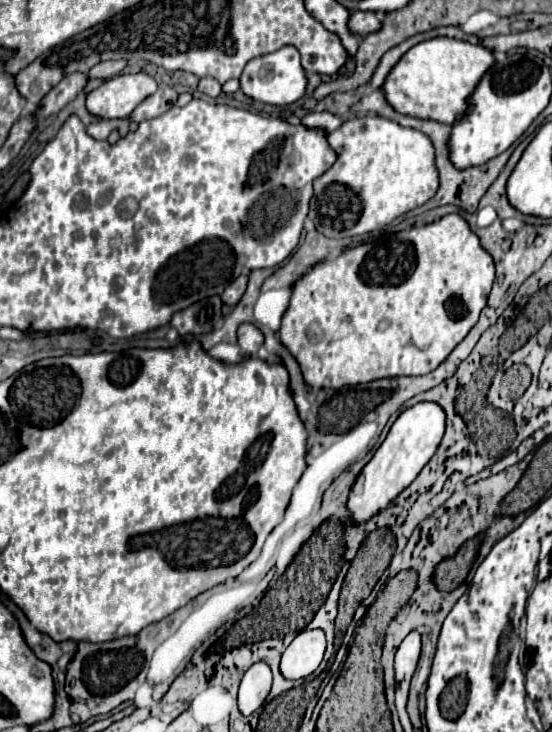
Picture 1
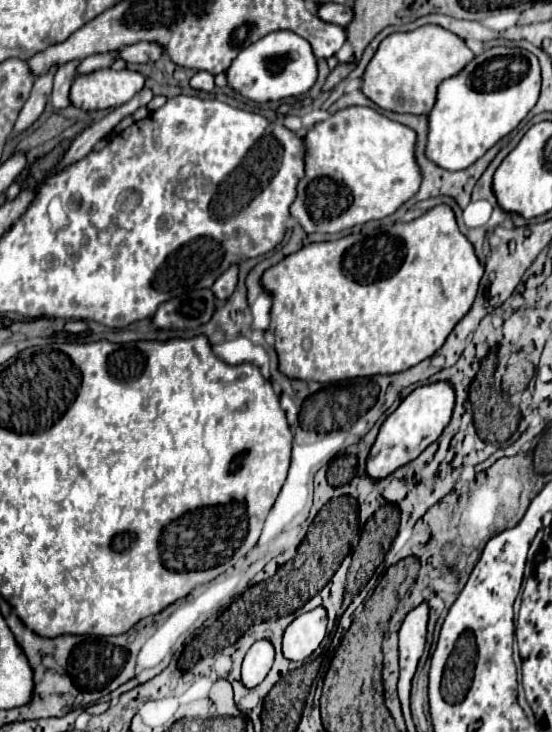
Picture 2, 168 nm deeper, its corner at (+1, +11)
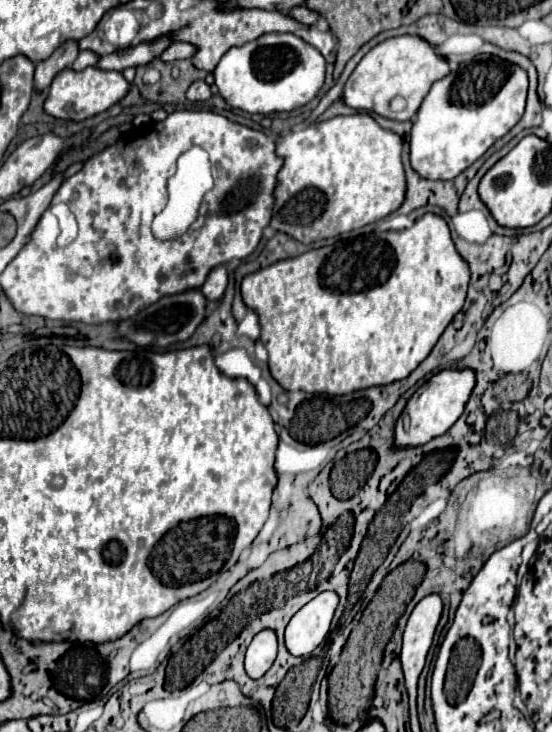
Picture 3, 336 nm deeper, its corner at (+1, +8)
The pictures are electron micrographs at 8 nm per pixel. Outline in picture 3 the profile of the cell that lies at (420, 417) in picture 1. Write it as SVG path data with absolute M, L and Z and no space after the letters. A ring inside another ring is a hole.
M449 368L433 374L409 400L395 428L395 446L421 446L435 436L445 434L463 414L465 404L475 388L475 372L471 368Z

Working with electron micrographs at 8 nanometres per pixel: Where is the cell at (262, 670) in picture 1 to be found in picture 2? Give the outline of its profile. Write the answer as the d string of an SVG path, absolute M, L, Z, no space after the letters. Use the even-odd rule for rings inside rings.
M261 639L251 645L251 649L247 651L247 655L243 659L243 671L241 671L243 685L247 689L257 687L267 677L271 665L273 665L273 657L275 657L275 649L269 641Z

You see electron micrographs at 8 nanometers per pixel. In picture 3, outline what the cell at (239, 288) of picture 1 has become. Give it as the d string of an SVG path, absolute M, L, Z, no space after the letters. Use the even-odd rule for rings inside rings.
M217 266L213 268L213 272L209 272L205 284L201 286L201 292L207 300L221 300L225 288L227 288L227 270L225 266Z

